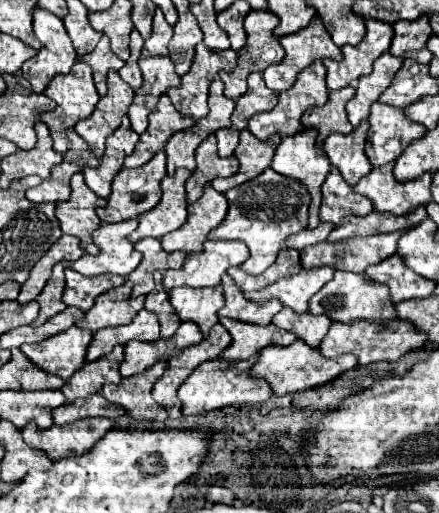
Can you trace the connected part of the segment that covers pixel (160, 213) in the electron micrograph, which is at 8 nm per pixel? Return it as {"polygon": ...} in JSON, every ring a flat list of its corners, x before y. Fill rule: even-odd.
{"polygon":[[176,170,174,176,162,178,162,198,158,206,150,212,138,216,138,228,128,236,130,242,142,238,162,238,164,234,180,228,186,222,186,190,184,182,188,180,190,170]]}

